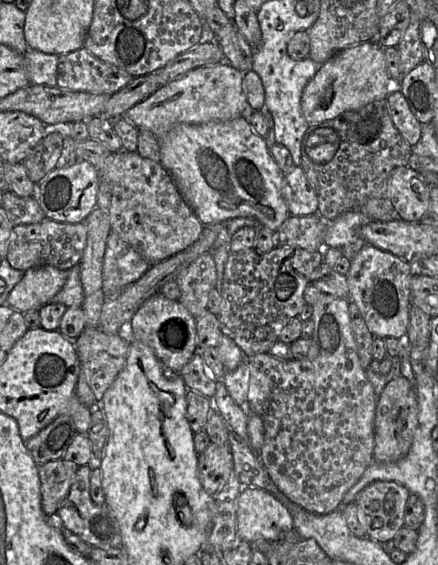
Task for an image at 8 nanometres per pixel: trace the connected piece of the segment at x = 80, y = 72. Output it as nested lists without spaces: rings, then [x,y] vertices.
[[[84,46],[58,57],[57,86],[71,91],[114,94],[134,78],[94,56]]]

